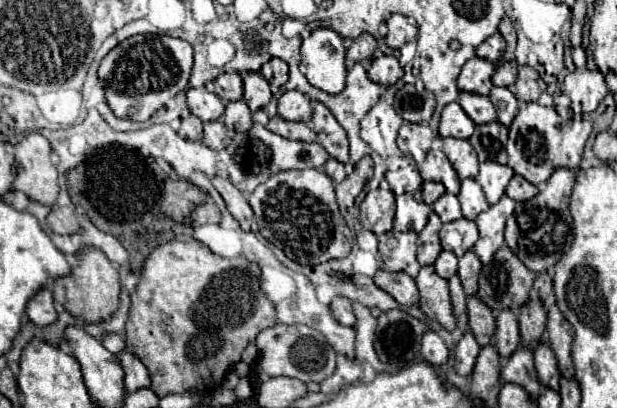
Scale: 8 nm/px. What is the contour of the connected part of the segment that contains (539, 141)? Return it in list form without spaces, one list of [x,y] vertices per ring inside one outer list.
[[[535,101],[525,103],[509,127],[509,141],[507,141],[509,163],[507,165],[517,175],[525,177],[529,183],[541,185],[559,167],[567,167],[567,169],[579,167],[589,133],[591,133],[589,121],[563,119],[553,107],[543,107]]]

